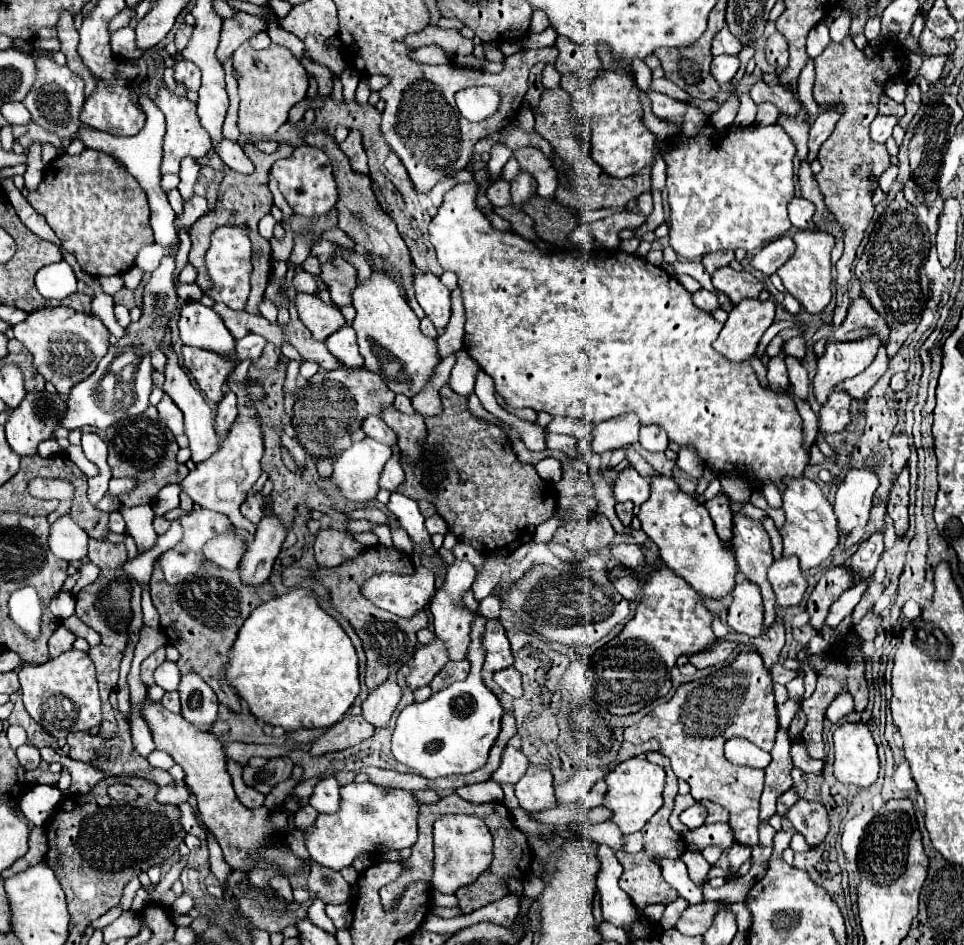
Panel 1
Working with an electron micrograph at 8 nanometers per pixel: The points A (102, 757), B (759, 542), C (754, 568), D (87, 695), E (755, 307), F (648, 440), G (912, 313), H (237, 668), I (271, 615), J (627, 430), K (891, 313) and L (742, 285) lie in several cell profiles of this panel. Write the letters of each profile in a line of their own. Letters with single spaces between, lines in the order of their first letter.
A
B C
D
E
F
G K
H I
J
L

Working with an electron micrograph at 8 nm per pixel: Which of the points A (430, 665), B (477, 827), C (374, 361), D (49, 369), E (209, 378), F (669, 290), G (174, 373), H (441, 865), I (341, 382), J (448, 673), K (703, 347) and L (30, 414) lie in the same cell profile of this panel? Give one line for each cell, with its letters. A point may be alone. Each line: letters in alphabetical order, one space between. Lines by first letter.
A
B H
C
D
E
F K
G
I
J
L

